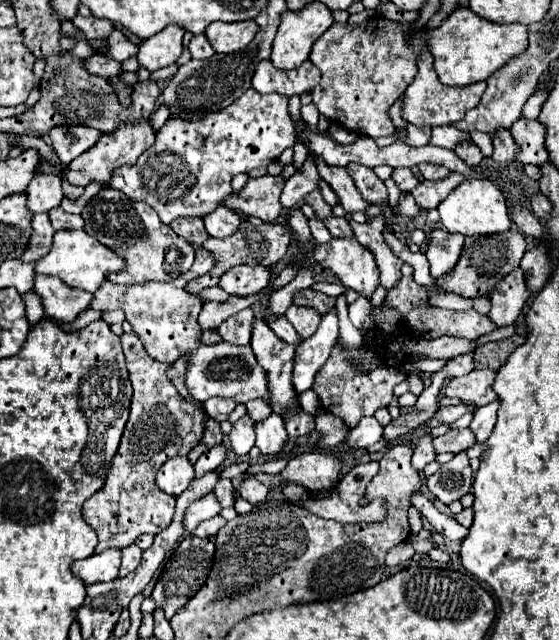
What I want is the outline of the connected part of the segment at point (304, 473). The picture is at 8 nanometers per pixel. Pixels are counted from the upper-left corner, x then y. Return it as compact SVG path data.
M300 454L294 456L280 474L259 473L254 477L270 490L282 490L284 482L300 484L310 494L332 490L338 482L340 462L334 454Z

